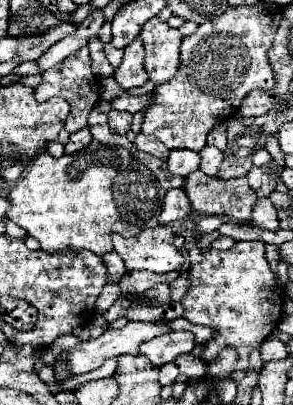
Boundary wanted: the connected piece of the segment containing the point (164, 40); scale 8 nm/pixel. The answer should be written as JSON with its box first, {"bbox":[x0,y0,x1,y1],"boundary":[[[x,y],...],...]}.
{"bbox":[140,18,182,84],"boundary":[[[152,18],[144,24],[140,38],[146,46],[146,72],[150,80],[156,84],[170,80],[180,66],[182,34],[166,22]]]}

